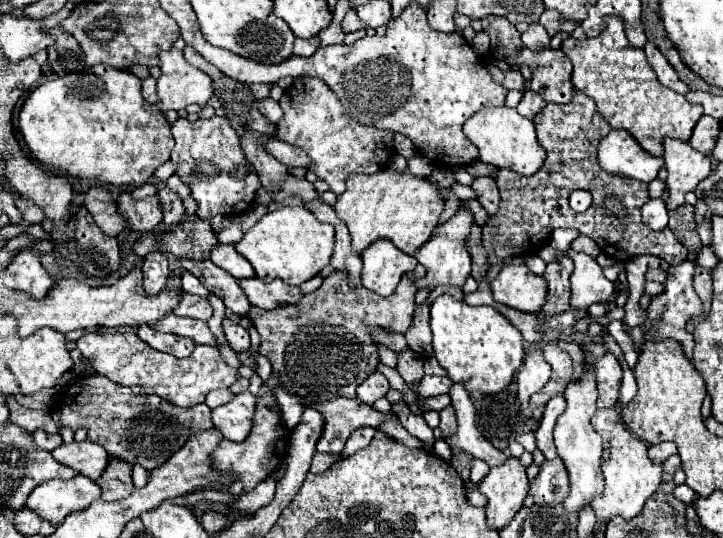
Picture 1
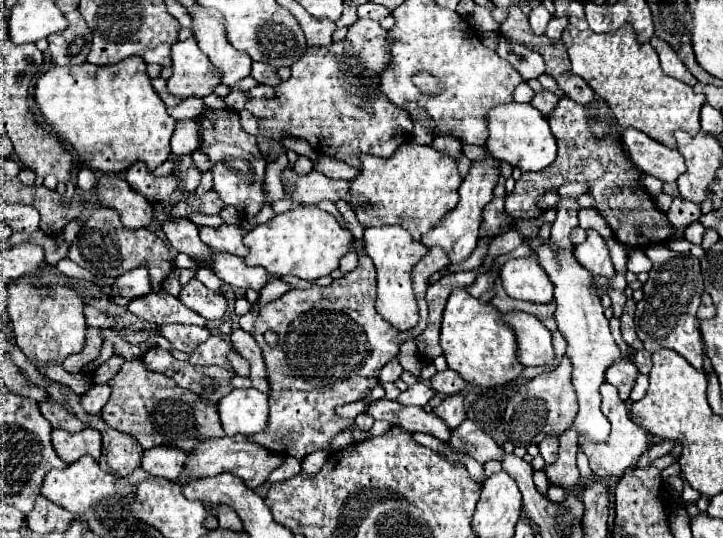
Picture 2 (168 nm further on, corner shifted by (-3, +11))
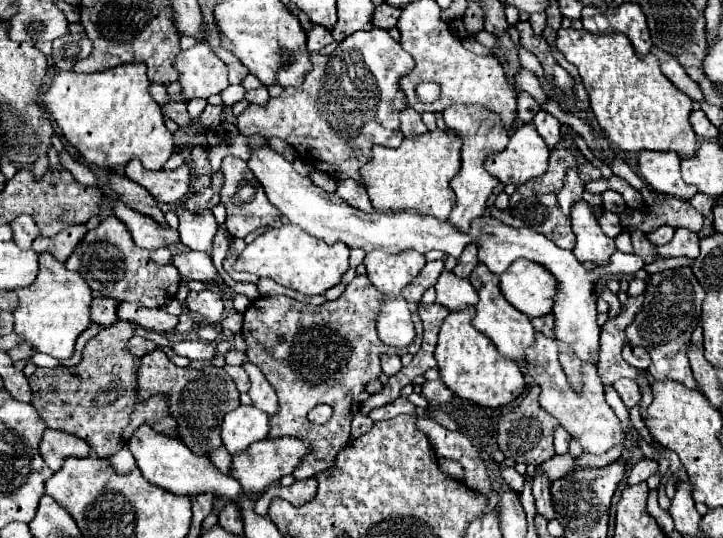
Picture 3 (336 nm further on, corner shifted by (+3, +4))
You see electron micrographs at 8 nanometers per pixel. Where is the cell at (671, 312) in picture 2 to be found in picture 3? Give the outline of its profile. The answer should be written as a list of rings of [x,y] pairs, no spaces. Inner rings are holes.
[[[680,267],[650,275],[650,283],[646,285],[644,295],[646,299],[642,311],[626,329],[630,343],[644,347],[650,353],[652,365],[648,367],[648,373],[652,375],[652,379],[670,379],[686,385],[688,389],[696,389],[698,383],[694,381],[686,351],[690,345],[690,335],[696,329],[702,313],[702,299],[706,295],[702,285],[698,283],[690,267]]]

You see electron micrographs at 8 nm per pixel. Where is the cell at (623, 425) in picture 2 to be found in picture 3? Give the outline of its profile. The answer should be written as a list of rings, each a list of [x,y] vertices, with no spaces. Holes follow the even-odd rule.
[[[536,333],[536,341],[532,347],[526,349],[524,361],[526,361],[526,369],[528,375],[534,379],[534,383],[542,389],[540,393],[540,405],[554,415],[560,425],[576,439],[580,439],[582,447],[586,453],[600,453],[600,451],[608,451],[610,447],[614,447],[616,443],[624,441],[626,435],[620,427],[618,417],[614,415],[614,409],[606,403],[604,399],[604,387],[600,383],[600,377],[596,373],[596,365],[592,363],[582,363],[582,389],[576,393],[572,389],[572,385],[568,383],[558,355],[560,353],[570,353],[570,347],[562,341],[556,339],[548,339],[542,333]]]

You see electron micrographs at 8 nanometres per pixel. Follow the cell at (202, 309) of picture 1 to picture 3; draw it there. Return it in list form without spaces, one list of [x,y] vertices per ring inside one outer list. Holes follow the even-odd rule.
[[[210,289],[204,291],[190,291],[188,299],[186,299],[186,307],[190,311],[196,311],[200,315],[206,317],[208,325],[214,325],[218,321],[222,321],[222,313],[224,313],[224,303],[222,297]]]

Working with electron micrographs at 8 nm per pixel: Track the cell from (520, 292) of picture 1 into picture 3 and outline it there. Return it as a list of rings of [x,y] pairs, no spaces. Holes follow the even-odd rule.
[[[528,259],[514,261],[510,269],[500,275],[500,289],[506,301],[530,319],[552,313],[558,291],[556,283],[556,277],[548,273],[546,267]]]

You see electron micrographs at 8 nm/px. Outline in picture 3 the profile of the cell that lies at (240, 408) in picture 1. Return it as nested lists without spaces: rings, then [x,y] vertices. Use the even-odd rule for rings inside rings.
[[[246,405],[236,407],[224,415],[222,423],[222,441],[230,455],[244,453],[252,443],[266,439],[270,431],[268,415],[264,411]]]

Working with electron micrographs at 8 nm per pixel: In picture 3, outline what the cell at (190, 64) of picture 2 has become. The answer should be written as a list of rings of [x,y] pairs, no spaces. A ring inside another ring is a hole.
[[[196,43],[176,59],[180,73],[182,95],[186,99],[208,99],[222,93],[228,87],[228,69],[208,47],[208,43]]]

